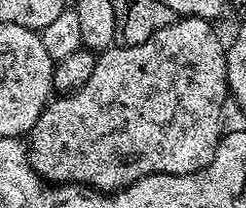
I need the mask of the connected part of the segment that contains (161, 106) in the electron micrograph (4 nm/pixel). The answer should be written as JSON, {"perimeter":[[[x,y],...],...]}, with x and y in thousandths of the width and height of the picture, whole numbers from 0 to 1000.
{"perimeter":[[[748,82],[711,91],[663,149],[630,149],[598,207],[561,216],[492,216],[447,226],[394,255],[386,341],[370,341],[370,380],[337,399],[337,418],[268,442],[228,476],[203,481],[183,529],[159,553],[142,611],[110,644],[118,779],[142,827],[199,880],[309,880],[362,889],[374,909],[472,918],[537,889],[569,851],[618,832],[691,832],[695,841],[760,841],[833,813],[874,764],[874,726],[890,707],[907,635],[898,620],[898,538],[911,486],[935,462],[931,385],[923,380],[923,284],[915,279],[919,202],[882,183],[882,159],[846,96],[817,82]]]}

